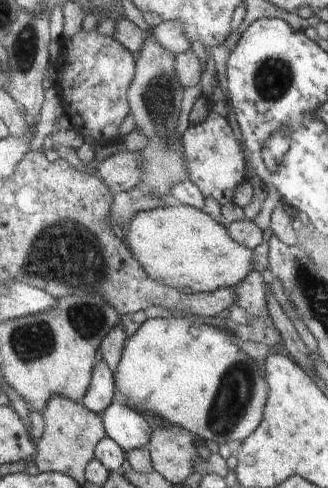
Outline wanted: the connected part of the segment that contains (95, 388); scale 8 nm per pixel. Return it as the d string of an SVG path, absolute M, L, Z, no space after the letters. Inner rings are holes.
M102 360L96 363L93 369L93 382L90 385L86 397L82 399L82 404L90 411L102 416L112 405L112 397L116 395L116 382L114 372L108 363Z

